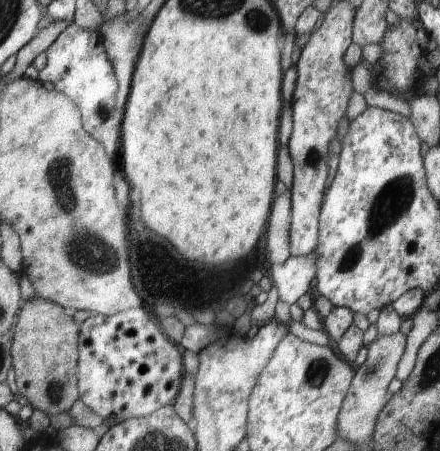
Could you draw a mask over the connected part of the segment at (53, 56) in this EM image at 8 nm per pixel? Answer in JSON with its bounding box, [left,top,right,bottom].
[38,22,117,145]

